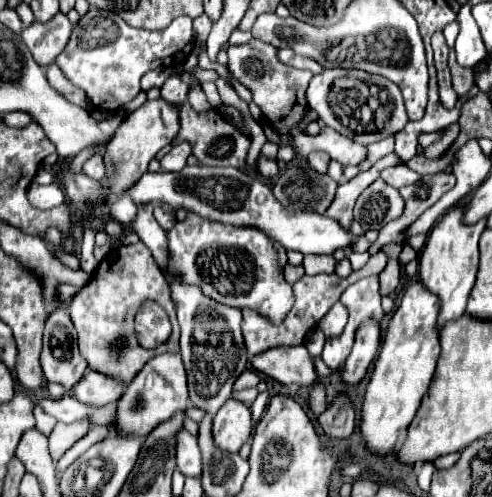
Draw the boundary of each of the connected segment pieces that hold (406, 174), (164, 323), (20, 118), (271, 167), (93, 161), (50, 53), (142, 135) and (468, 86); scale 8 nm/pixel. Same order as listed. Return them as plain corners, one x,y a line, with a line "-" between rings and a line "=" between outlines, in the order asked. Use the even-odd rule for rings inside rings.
397,163
397,165
393,165
393,167
383,169
383,171
381,171
381,179
383,179
385,183
389,183
391,187
399,189
399,187
403,187
403,185
407,185
407,183
415,183
415,179
419,179
419,175
417,175
415,171
411,171
405,163
=
147,301
141,307
139,315
135,315
135,323
137,323
137,339
147,349
155,349
169,339
171,323
167,319
167,313
153,301
=
11,111
11,113
7,113
5,117
3,117
3,121
7,123
7,125
11,125
11,127
25,127
25,125
29,125
33,119
31,119
31,115
29,113
23,113
23,111
=
259,155
257,169
259,169
259,173
261,173
265,179
271,179
271,177
275,177
275,175
279,173
279,169
277,169
277,161
269,161
269,159
265,159
263,155
=
93,155
91,159
85,161
83,165
83,173
95,181
105,181
105,165
99,159
99,155
=
61,11
51,17
47,23
33,21
29,27
23,27
23,41
27,43
33,59
47,67
59,51
63,51
71,33
71,21
=
159,97
155,101
145,101
139,109
129,113
123,119
123,123
119,125
119,129
115,131
113,139
109,141
109,149
107,149
111,159
115,159
115,163
119,163
119,167
121,167
119,175
115,175
115,177
111,173
107,173
111,191
115,195
123,195
123,187
127,187
127,183
131,183
131,179
139,179
139,175
143,175
143,171
147,171
147,165
157,155
157,151
163,149
165,145
169,145
177,133
179,133
179,107
173,103
167,103
163,97
=
455,50
449,52
449,69
452,76
452,86
457,95
465,95
473,89
475,79
473,79
473,69
465,69
456,61

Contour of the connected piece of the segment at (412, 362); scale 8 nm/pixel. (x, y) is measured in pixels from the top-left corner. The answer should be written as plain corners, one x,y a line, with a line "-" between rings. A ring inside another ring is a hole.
417,279
407,287
401,305
397,307
397,311
389,321
381,351
373,367
371,381
365,391
361,415
361,433
363,439
367,441
367,447
373,453
385,455
395,447
399,429
411,423
415,411
419,409
421,397
429,389
429,383
435,373
435,363
441,353
439,327
437,327
439,311
441,311
439,297

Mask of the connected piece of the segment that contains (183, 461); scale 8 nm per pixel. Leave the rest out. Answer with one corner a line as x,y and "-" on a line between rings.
179,431
179,447
177,447
177,463
179,471
185,477
201,479
203,463
201,463
201,451
197,445
197,439
189,431

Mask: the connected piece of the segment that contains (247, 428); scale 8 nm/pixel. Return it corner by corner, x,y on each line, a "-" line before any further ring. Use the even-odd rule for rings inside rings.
227,399
213,417
213,443
215,447
239,453
241,445
251,437
251,411
247,405

